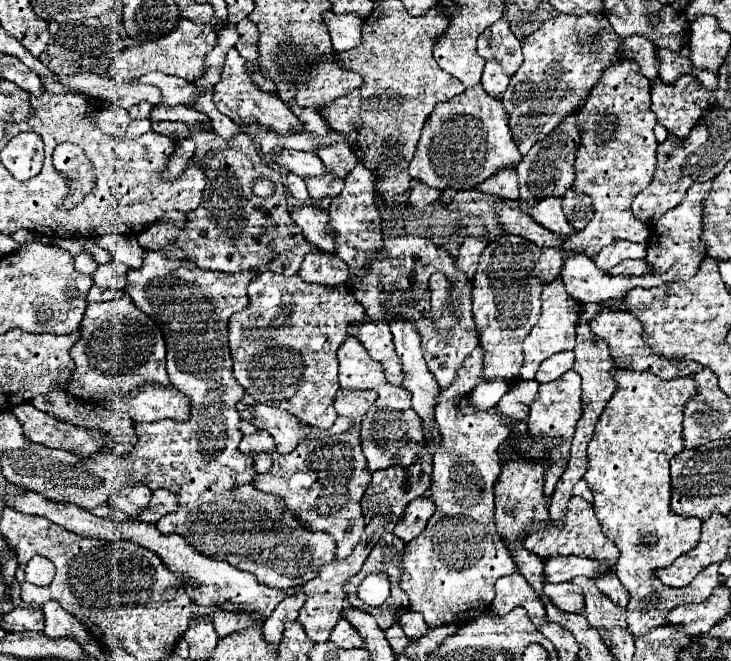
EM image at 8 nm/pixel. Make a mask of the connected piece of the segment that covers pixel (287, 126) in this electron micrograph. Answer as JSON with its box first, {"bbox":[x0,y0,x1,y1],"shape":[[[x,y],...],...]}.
{"bbox":[212,48,296,134],"shape":[[[230,48],[226,52],[222,78],[214,86],[212,94],[214,94],[214,106],[236,124],[258,122],[266,128],[272,128],[272,130],[280,132],[280,134],[294,134],[292,126],[296,124],[296,116],[284,106],[284,102],[280,102],[280,98],[276,98],[272,94],[264,94],[260,88],[252,86],[252,80],[248,78],[248,74],[244,74],[244,60],[236,52],[236,48]]]}

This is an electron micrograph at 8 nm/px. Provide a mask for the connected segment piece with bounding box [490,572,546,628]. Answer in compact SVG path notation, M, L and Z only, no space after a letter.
M514 572L510 576L502 576L496 582L496 598L490 604L494 614L506 614L516 606L522 606L528 610L528 616L532 622L540 628L546 622L544 606L540 606L538 594L528 586L526 578L520 572Z

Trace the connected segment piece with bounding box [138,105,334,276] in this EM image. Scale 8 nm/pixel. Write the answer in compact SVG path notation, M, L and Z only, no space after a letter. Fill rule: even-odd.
M182 105L153 108L151 120L184 122L188 126L188 138L196 142L196 162L206 166L210 174L208 178L212 180L208 180L200 206L194 212L188 212L188 230L154 222L142 234L138 234L142 248L164 250L170 258L194 258L194 262L206 270L240 272L244 268L256 268L258 272L270 270L284 276L296 274L304 256L310 252L334 252L334 238L326 228L328 214L314 206L298 206L288 214L284 196L286 185L282 176L262 162L248 132L222 138L216 134L206 114L190 114L188 108ZM260 174L268 176L278 186L278 192L270 198L258 198L252 192L252 182ZM280 180L282 184L279 184ZM280 186L284 186L284 192ZM290 216L304 234L296 234L296 224L290 220Z

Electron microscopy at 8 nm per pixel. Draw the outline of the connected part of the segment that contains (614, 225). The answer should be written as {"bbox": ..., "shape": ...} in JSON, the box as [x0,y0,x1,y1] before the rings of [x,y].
{"bbox":[566,60,658,256],"shape":[[[620,60],[612,64],[608,70],[604,70],[596,88],[592,90],[584,106],[576,112],[576,126],[580,130],[580,146],[576,150],[576,162],[574,162],[576,180],[572,184],[572,190],[588,194],[592,198],[594,218],[588,222],[584,230],[568,236],[568,246],[572,246],[572,250],[566,250],[566,252],[584,252],[588,256],[596,256],[604,246],[616,240],[644,244],[650,236],[650,228],[634,218],[630,204],[634,196],[642,192],[652,180],[658,142],[652,132],[656,126],[656,116],[650,112],[650,82],[648,78],[640,76],[640,68],[636,66],[636,62]]]}

